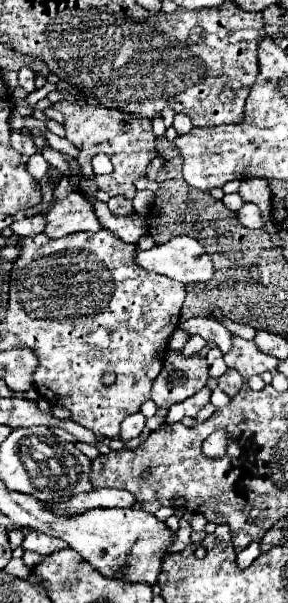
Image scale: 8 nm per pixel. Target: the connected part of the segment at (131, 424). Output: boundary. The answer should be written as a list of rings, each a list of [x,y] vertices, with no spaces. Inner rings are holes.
[[[141,412],[133,414],[133,416],[127,416],[121,424],[121,440],[127,442],[131,438],[137,438],[145,428],[145,416]]]

